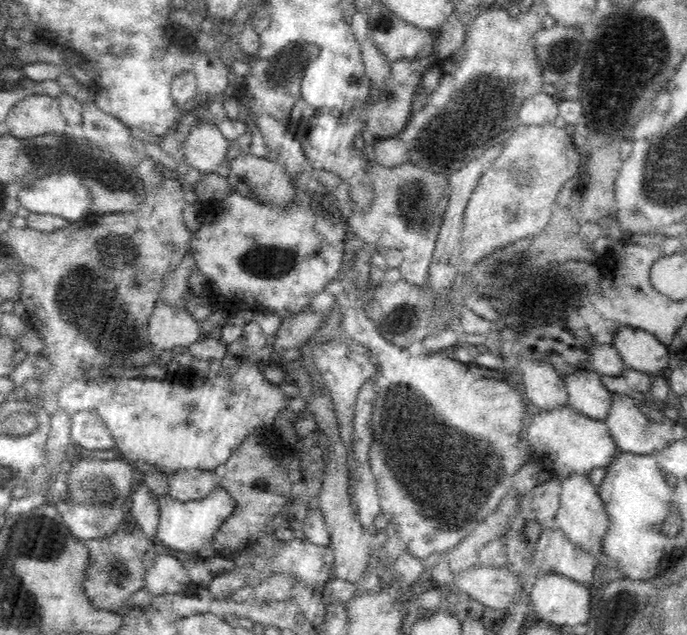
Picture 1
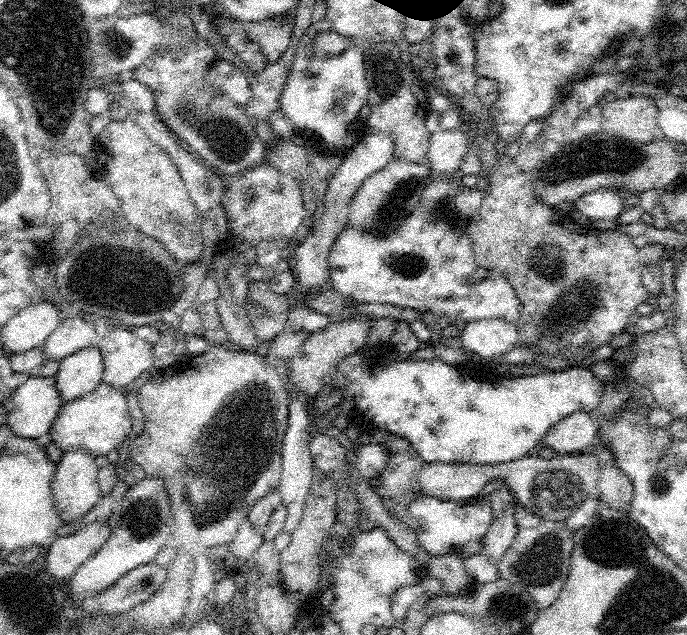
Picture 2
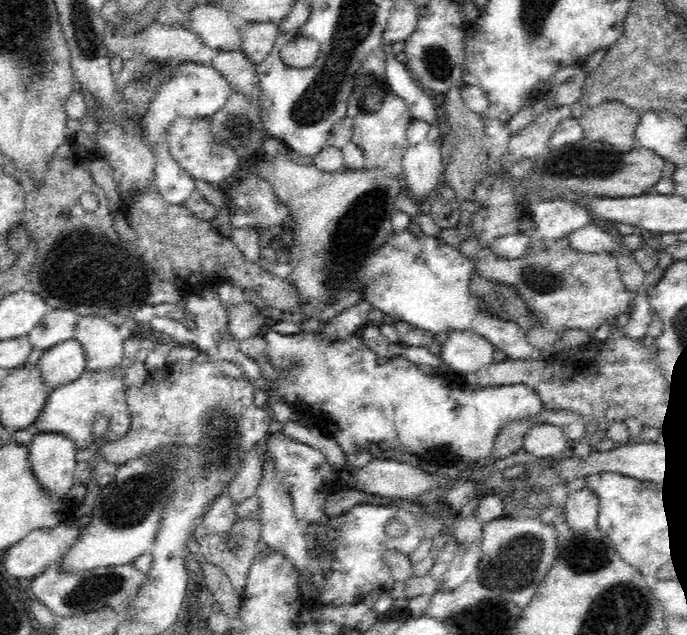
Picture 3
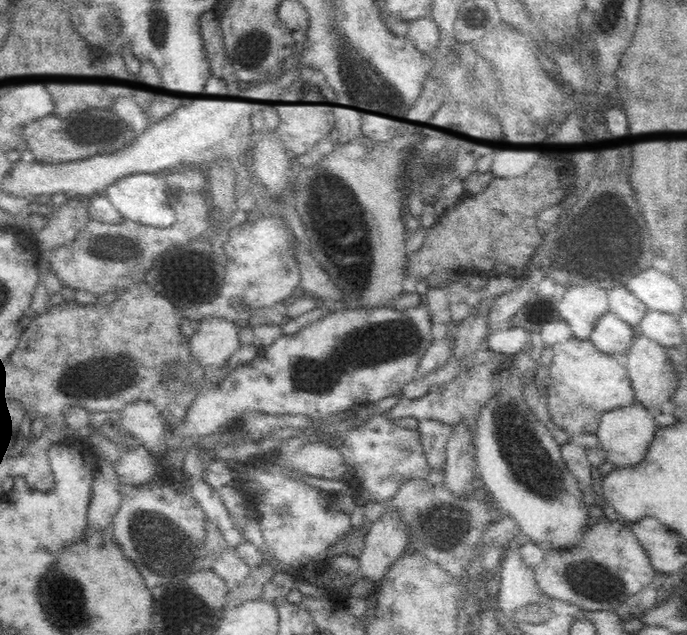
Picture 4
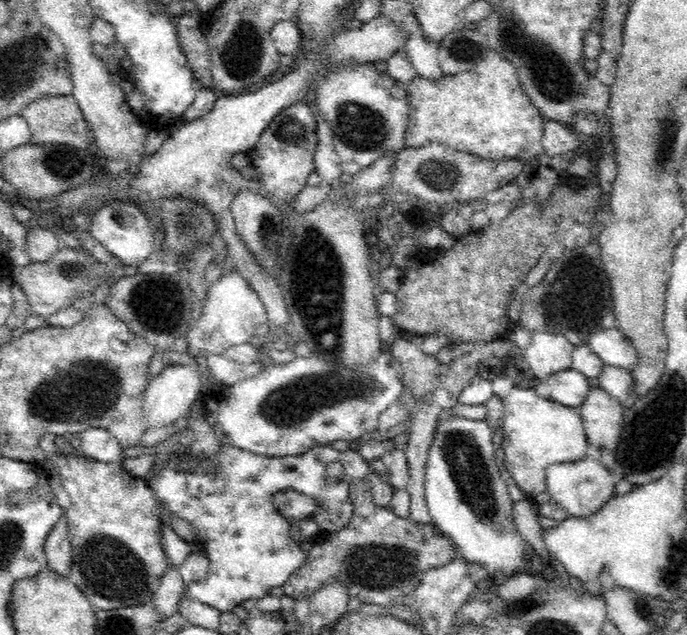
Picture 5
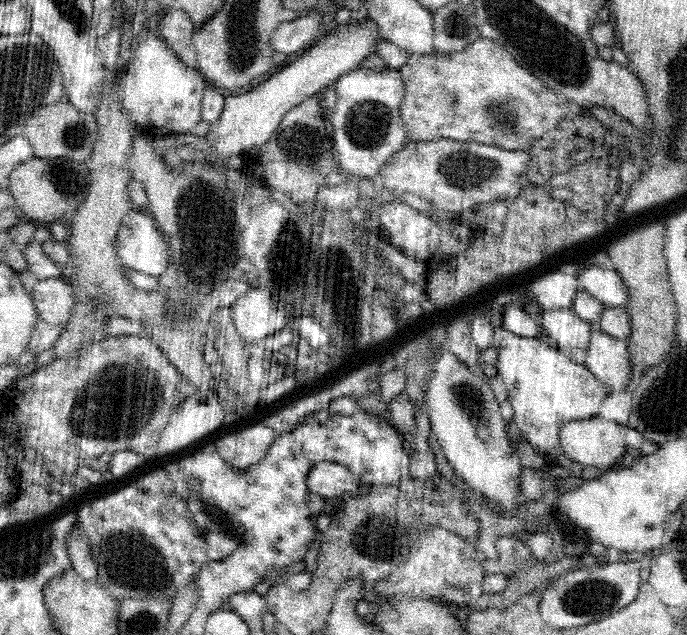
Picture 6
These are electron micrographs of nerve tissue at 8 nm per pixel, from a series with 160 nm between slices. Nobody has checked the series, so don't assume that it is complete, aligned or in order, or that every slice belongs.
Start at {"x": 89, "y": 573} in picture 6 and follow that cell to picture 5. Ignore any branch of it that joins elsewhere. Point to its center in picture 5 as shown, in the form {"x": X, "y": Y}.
{"x": 57, "y": 550}

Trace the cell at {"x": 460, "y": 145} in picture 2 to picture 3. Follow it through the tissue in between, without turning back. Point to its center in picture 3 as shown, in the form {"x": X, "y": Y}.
{"x": 421, "y": 169}

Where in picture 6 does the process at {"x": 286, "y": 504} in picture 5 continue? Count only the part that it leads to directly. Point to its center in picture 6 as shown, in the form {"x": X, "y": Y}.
{"x": 329, "y": 479}

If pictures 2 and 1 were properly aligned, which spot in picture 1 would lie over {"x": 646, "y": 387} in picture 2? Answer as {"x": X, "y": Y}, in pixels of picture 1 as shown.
{"x": 12, "y": 386}

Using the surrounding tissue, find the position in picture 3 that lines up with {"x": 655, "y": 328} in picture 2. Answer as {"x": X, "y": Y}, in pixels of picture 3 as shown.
{"x": 632, "y": 333}

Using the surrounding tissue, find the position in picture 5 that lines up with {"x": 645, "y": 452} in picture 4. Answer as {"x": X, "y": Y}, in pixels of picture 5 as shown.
{"x": 601, "y": 509}

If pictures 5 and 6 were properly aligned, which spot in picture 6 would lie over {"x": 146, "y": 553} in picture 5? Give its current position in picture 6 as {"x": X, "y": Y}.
{"x": 167, "y": 534}

